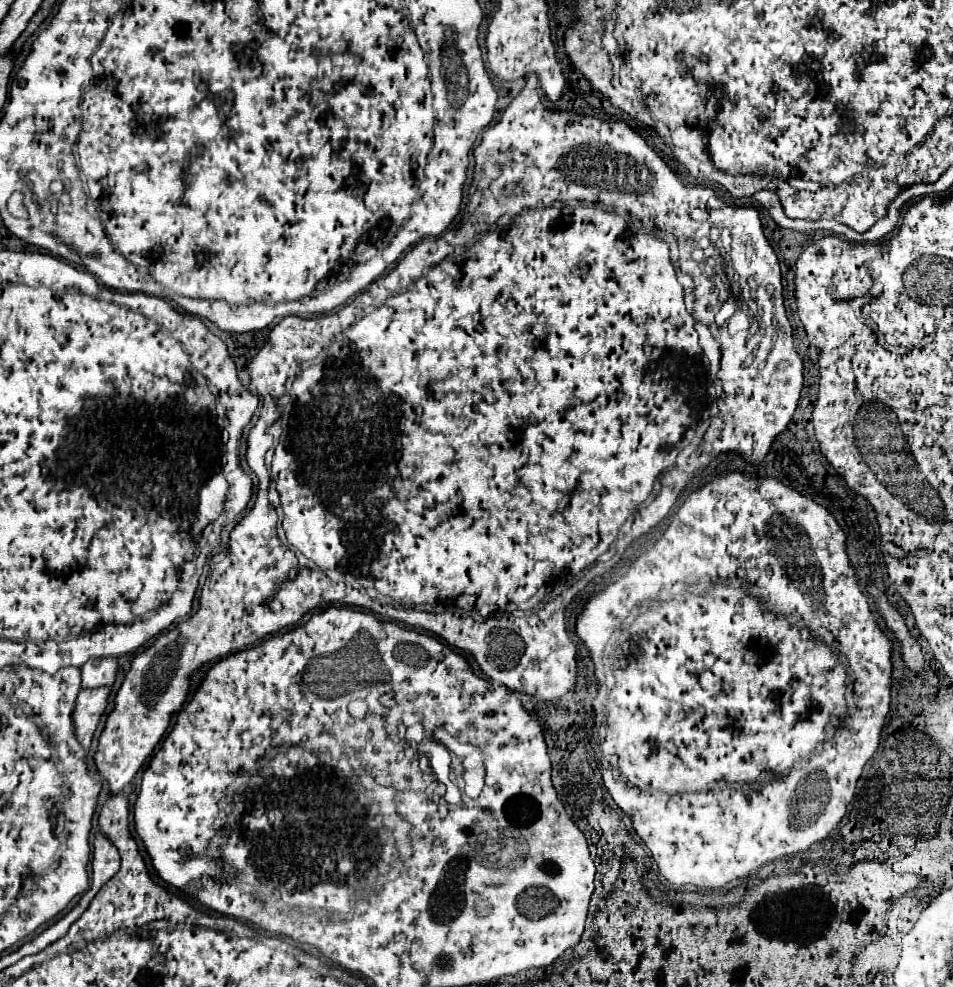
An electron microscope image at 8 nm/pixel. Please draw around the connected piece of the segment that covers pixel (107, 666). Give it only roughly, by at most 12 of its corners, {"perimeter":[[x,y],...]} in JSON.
{"perimeter":[[87,662],[83,688],[113,686],[117,662]]}

